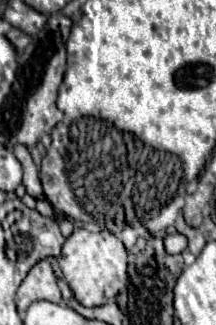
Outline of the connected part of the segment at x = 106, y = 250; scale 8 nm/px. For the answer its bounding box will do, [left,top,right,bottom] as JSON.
[58,229,128,307]

